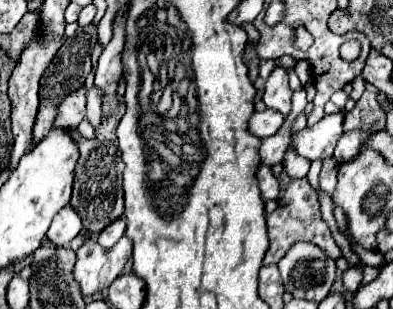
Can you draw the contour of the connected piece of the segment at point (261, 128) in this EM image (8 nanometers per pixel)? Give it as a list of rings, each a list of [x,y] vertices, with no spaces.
[[[264,110],[264,112],[256,112],[252,118],[250,118],[250,132],[260,136],[260,138],[266,138],[266,136],[272,136],[284,122],[284,116],[278,112],[278,110]]]

